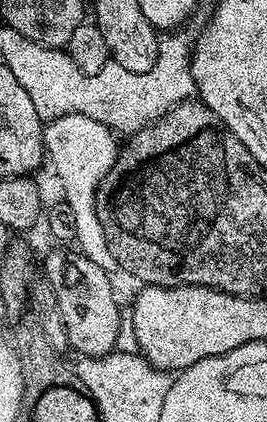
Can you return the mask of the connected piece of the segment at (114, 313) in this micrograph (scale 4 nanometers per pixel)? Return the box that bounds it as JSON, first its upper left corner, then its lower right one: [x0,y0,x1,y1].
[42,246,122,356]

